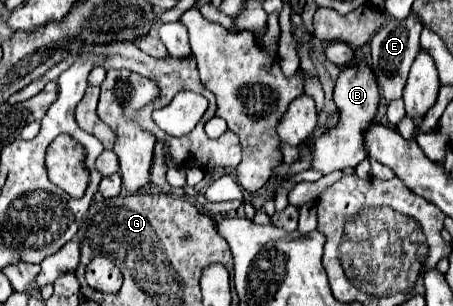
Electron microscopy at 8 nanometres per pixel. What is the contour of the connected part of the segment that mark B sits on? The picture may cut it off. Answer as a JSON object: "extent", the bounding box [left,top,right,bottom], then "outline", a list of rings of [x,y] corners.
{"extent":[312,62,380,174],"outline":[[[360,62],[358,66],[344,68],[336,80],[334,102],[338,106],[338,124],[334,128],[330,128],[326,134],[322,134],[314,144],[312,168],[320,170],[324,174],[330,174],[334,170],[342,170],[348,166],[354,168],[354,166],[358,166],[358,162],[368,158],[366,146],[364,146],[364,132],[370,124],[376,122],[374,116],[376,116],[376,110],[380,104],[380,92],[378,92],[374,72],[364,62]]]}

